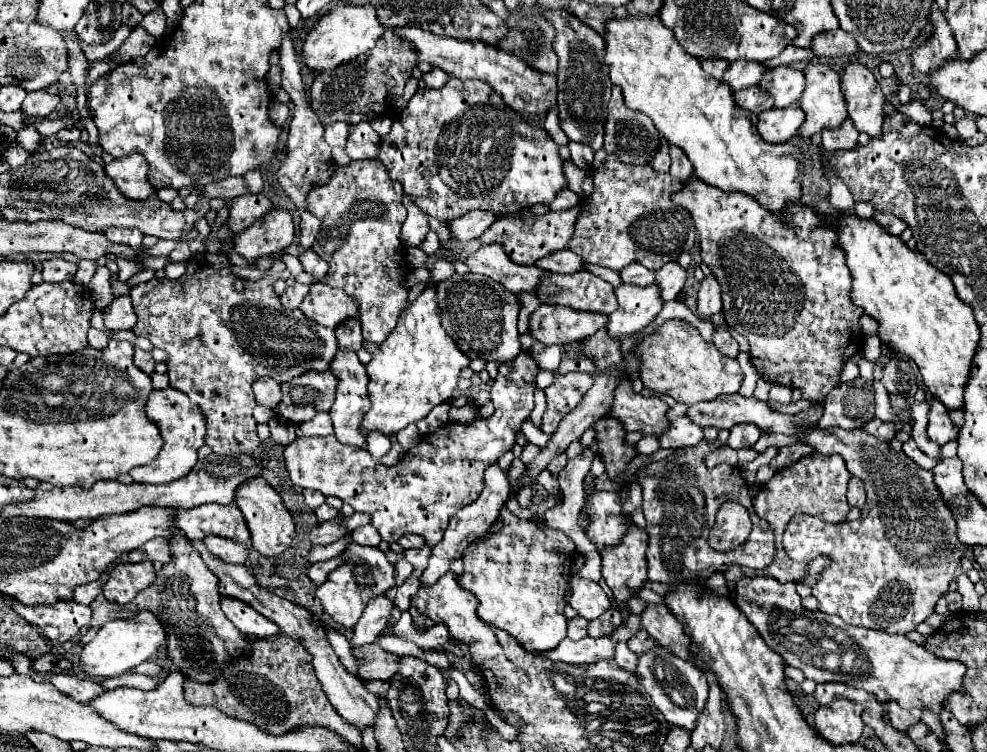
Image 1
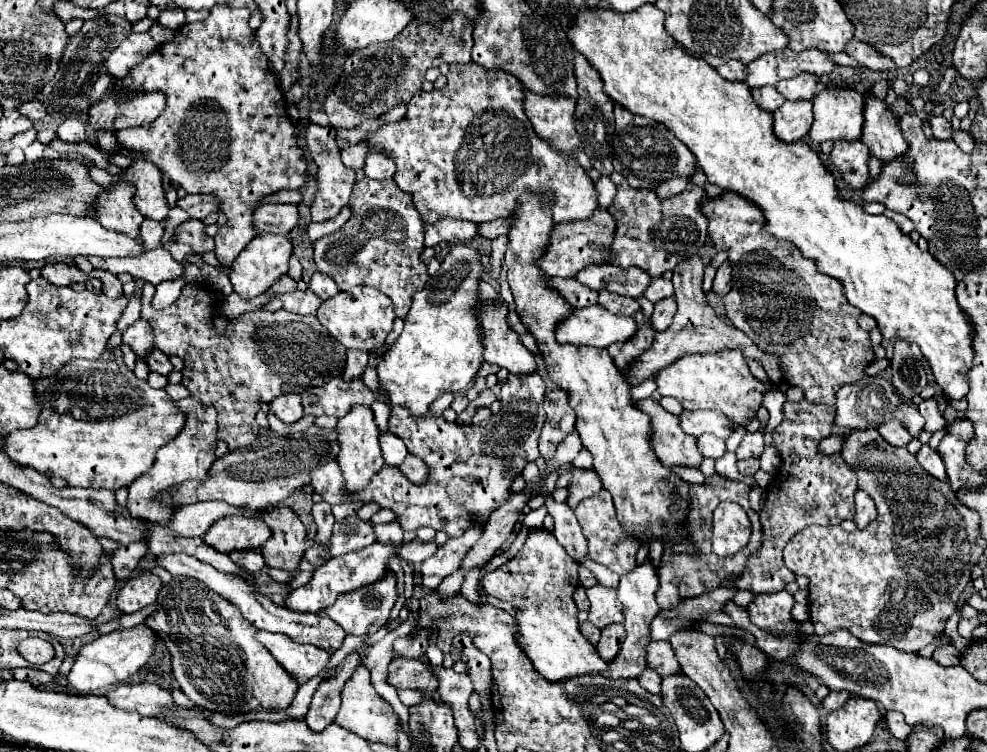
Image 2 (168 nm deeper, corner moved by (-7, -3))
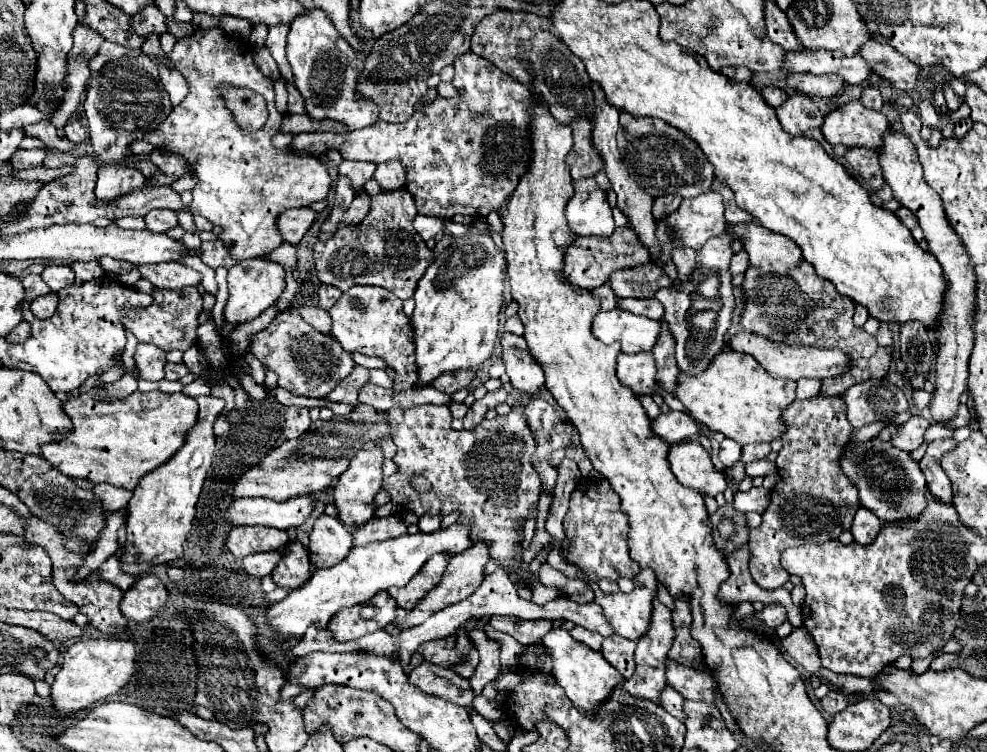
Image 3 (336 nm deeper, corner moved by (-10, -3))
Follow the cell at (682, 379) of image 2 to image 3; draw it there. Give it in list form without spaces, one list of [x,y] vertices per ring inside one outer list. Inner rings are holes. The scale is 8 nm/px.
[[[723,350],[711,360],[711,366],[707,366],[703,374],[697,376],[679,374],[679,390],[675,390],[673,396],[681,400],[683,406],[691,412],[691,416],[697,418],[701,424],[705,424],[709,430],[723,432],[727,438],[745,446],[753,442],[771,442],[783,434],[781,412],[795,400],[795,382],[785,378],[771,378],[753,356],[733,350]]]

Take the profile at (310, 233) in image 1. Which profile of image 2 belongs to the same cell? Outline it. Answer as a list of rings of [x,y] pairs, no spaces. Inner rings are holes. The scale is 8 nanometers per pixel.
[[[344,206],[336,218],[332,218],[332,220],[328,220],[328,222],[324,222],[324,224],[310,224],[310,226],[308,226],[308,238],[310,238],[310,240],[324,238],[324,236],[336,232],[348,218],[350,218],[350,206]]]

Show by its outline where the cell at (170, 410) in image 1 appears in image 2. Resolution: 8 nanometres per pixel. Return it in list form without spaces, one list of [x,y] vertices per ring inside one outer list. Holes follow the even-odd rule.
[[[192,396],[184,398],[178,402],[178,406],[186,412],[186,426],[182,428],[182,434],[178,434],[172,442],[162,446],[156,452],[156,460],[152,468],[138,476],[132,486],[128,488],[128,512],[132,518],[144,522],[144,524],[158,524],[158,526],[168,526],[172,520],[172,514],[176,508],[180,508],[178,502],[174,500],[158,500],[158,496],[174,486],[184,484],[186,480],[198,480],[204,482],[208,468],[214,462],[214,450],[216,450],[216,410],[212,406],[204,406],[196,402]]]

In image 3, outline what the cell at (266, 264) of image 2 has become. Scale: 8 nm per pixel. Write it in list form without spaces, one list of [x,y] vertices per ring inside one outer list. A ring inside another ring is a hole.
[[[263,256],[253,260],[241,260],[229,270],[227,282],[229,282],[229,300],[225,306],[225,320],[231,324],[241,324],[253,320],[265,308],[275,304],[275,300],[285,290],[285,268],[283,264],[267,260]]]

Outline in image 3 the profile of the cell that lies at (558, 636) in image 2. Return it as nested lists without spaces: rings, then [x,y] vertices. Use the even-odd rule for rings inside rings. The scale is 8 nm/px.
[[[551,628],[549,634],[543,636],[543,646],[551,652],[553,676],[557,678],[559,686],[565,690],[573,706],[585,714],[589,714],[599,702],[603,702],[619,682],[623,682],[621,674],[603,658],[601,652],[591,650],[589,646],[583,646],[581,642],[575,642],[569,630]]]

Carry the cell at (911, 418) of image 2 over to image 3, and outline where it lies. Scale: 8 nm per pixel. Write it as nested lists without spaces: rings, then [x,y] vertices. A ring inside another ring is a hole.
[[[939,423],[931,424],[924,433],[924,439],[927,443],[930,443],[937,439],[952,438],[955,428],[947,428]]]

